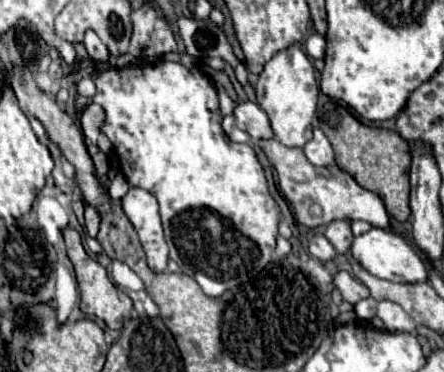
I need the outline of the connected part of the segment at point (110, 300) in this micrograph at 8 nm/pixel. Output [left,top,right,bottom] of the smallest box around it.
[63,227,133,329]

